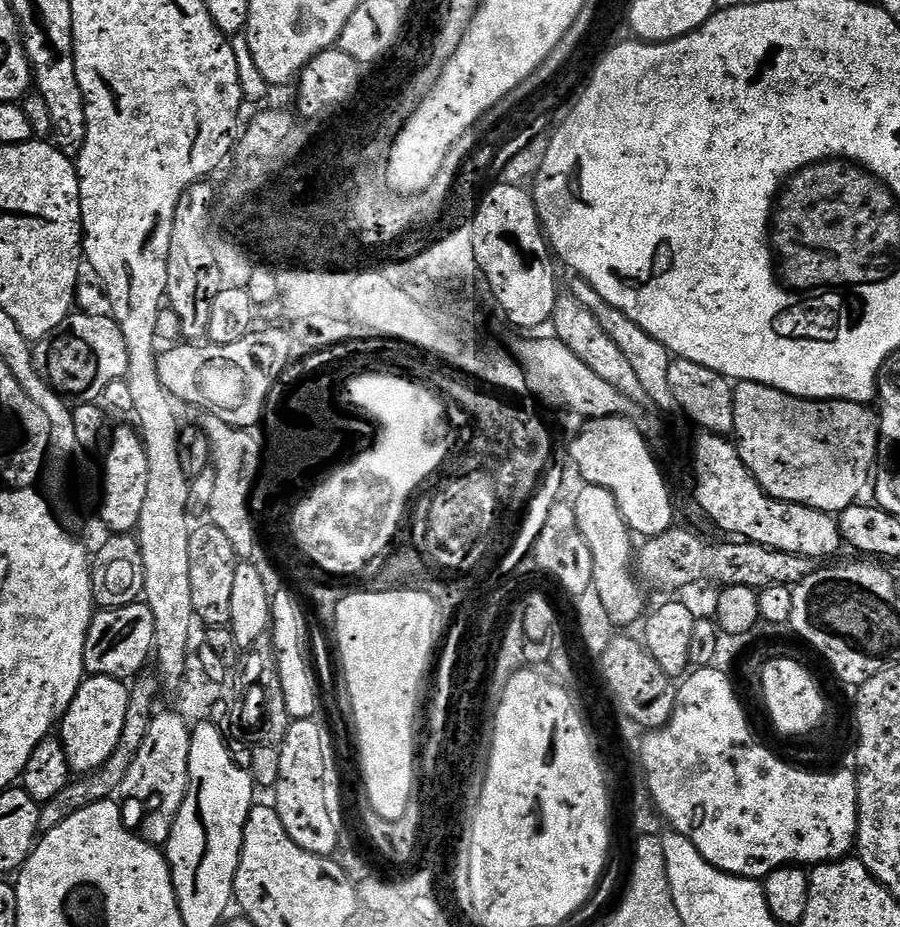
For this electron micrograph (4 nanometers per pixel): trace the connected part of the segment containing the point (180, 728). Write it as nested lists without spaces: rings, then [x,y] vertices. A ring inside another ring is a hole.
[[[176,710],[164,712],[157,711],[150,722],[150,730],[146,730],[146,738],[122,782],[119,795],[125,796],[128,800],[148,800],[153,796],[157,800],[156,809],[144,820],[142,835],[149,844],[157,846],[167,845],[172,827],[176,821],[178,810],[182,810],[182,802],[188,793],[188,783],[190,782],[190,742],[192,741],[192,728],[187,720]]]

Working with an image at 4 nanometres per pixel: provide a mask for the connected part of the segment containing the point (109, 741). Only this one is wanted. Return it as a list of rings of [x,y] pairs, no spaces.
[[[88,676],[81,682],[78,694],[74,694],[74,702],[70,702],[64,712],[64,719],[58,725],[58,739],[66,750],[66,758],[73,773],[98,772],[114,754],[122,738],[122,726],[126,723],[129,695],[129,685],[122,680]]]

